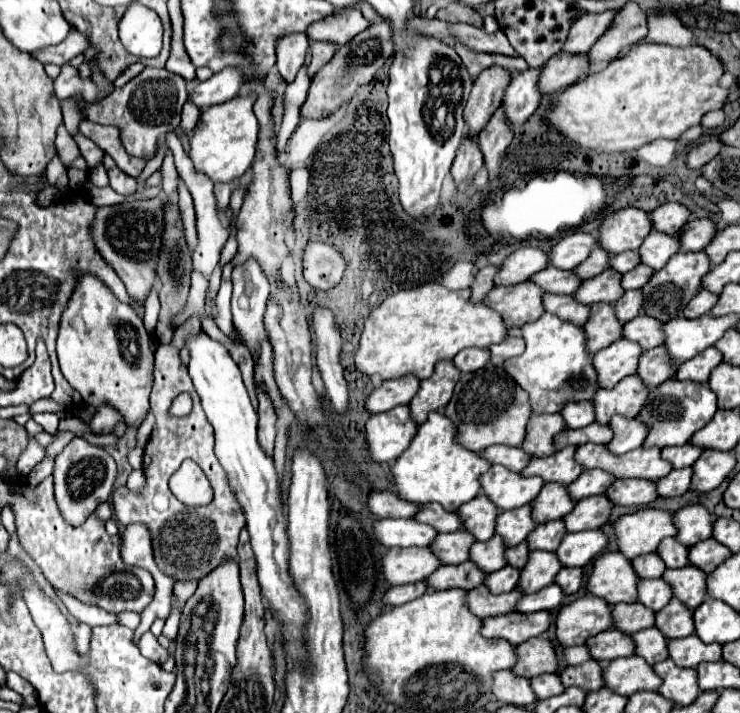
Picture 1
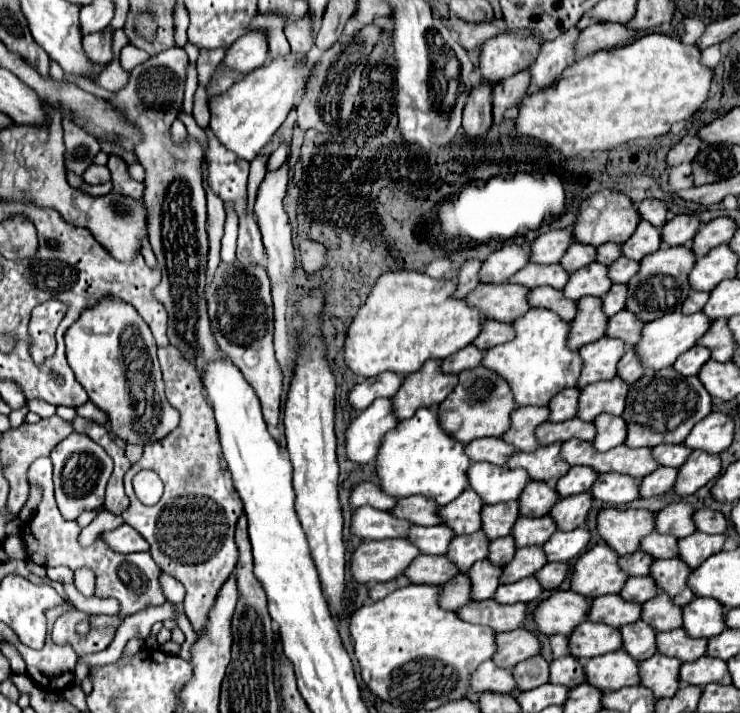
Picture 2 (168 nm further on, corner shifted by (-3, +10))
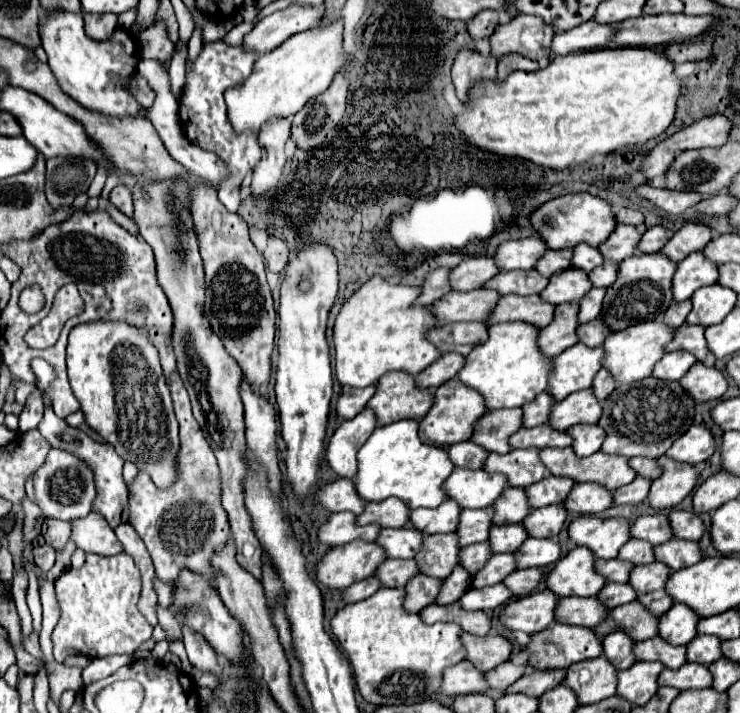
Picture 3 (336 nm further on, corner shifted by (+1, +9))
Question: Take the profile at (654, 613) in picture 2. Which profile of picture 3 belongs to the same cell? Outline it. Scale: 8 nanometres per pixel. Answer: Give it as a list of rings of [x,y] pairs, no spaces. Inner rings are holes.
[[[630,602],[610,610],[608,620],[594,628],[598,636],[606,636],[610,630],[626,630],[634,640],[648,640],[658,636],[658,616],[654,616],[642,602]]]

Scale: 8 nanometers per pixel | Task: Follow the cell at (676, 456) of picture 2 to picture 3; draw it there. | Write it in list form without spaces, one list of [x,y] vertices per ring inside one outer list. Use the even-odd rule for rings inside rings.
[[[630,458],[630,466],[636,470],[636,474],[646,476],[646,478],[658,478],[660,476],[660,466],[656,466],[656,458]]]

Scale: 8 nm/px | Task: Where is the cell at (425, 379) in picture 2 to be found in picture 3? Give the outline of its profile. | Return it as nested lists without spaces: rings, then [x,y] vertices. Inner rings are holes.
[[[388,372],[376,384],[376,394],[368,406],[378,416],[378,426],[386,426],[404,418],[422,420],[432,408],[434,394],[428,388],[418,388],[408,372]]]

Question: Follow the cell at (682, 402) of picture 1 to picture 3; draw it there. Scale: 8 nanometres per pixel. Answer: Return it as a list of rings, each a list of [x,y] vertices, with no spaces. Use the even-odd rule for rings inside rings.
[[[644,378],[640,382],[620,384],[608,400],[604,400],[604,414],[600,426],[606,430],[602,452],[622,454],[628,458],[648,456],[660,458],[694,422],[694,398],[680,386],[680,382],[660,382],[660,378]]]

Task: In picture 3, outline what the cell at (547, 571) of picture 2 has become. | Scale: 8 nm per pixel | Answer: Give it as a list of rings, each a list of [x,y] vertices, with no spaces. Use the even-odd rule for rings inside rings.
[[[526,568],[526,570],[512,572],[504,580],[504,584],[514,592],[514,596],[520,598],[520,596],[532,594],[538,588],[538,584],[542,582],[542,578],[544,578],[544,570],[540,570],[540,568]]]

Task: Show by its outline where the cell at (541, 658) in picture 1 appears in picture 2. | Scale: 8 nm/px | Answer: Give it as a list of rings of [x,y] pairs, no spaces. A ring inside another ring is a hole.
[[[524,627],[508,633],[496,633],[496,647],[492,661],[502,669],[512,669],[512,665],[540,653],[540,641]]]

